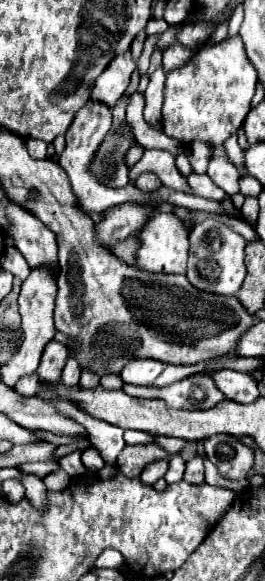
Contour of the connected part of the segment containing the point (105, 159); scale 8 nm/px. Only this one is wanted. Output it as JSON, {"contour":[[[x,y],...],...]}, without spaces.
{"contour":[[[124,121],[124,131],[120,135],[116,135],[116,127],[110,129],[100,143],[92,165],[92,173],[100,179],[100,183],[108,183],[108,187],[128,185],[128,167],[124,165],[124,155],[132,145],[136,145],[136,139],[128,121]]]}

